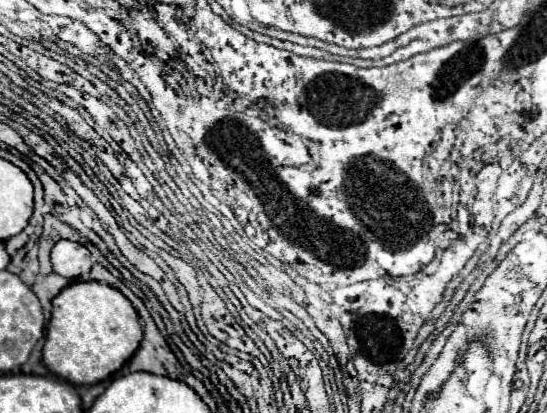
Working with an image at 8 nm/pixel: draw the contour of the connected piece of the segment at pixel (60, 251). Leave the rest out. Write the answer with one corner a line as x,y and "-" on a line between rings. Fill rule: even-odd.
61,240
53,246
51,264
53,264
53,272
69,280
89,278
89,270
93,266
89,250
83,244
71,240

